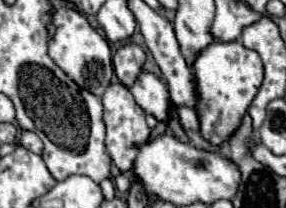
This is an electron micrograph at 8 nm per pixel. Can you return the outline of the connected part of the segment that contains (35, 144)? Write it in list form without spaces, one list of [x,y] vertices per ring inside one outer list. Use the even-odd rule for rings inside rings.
[[[22,132],[18,144],[20,144],[22,148],[34,152],[34,154],[40,154],[40,152],[42,152],[42,140],[40,140],[34,132]]]

